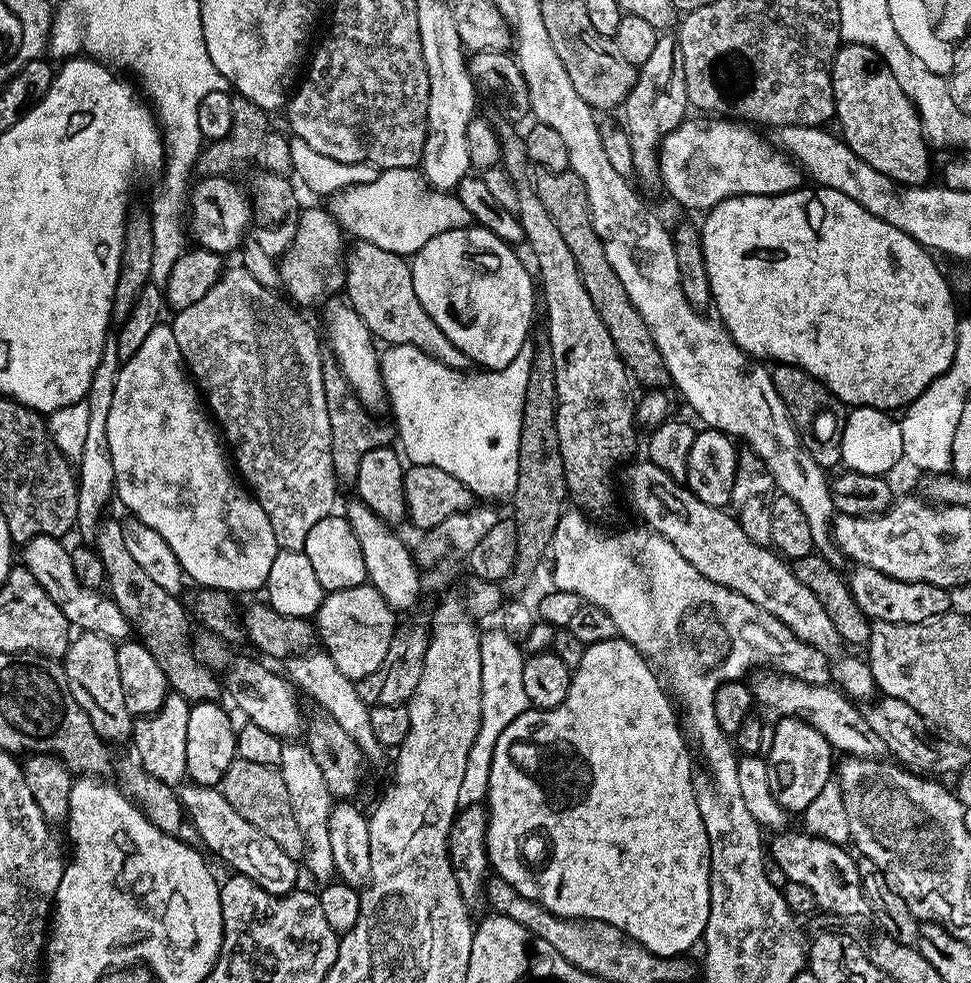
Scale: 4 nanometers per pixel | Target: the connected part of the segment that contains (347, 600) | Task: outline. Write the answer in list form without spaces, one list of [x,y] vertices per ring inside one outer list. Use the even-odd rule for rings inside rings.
[[[365,582],[350,586],[350,590],[327,593],[315,614],[314,623],[323,651],[346,678],[355,682],[366,678],[366,674],[374,674],[374,670],[382,666],[382,658],[386,658],[386,650],[390,650],[392,635],[398,630],[396,616],[386,598],[378,594],[373,584]]]

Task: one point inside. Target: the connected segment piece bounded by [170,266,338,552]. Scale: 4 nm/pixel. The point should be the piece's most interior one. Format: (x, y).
(257, 363)

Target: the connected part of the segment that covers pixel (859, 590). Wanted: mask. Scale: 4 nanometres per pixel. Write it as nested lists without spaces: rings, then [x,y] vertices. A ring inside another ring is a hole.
[[[856,564],[850,575],[850,587],[854,602],[867,614],[869,620],[898,622],[899,624],[917,624],[942,616],[953,607],[949,589],[939,588],[926,582],[910,582],[890,578],[865,564]]]

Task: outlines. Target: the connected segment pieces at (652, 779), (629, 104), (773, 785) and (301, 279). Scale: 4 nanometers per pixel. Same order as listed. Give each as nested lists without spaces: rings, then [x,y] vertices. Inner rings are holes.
[[[617,638],[587,645],[582,654],[582,662],[573,671],[570,694],[566,694],[566,702],[562,702],[562,706],[557,708],[523,712],[518,718],[514,718],[514,722],[510,722],[510,726],[506,726],[506,730],[502,730],[502,735],[498,737],[498,746],[494,746],[490,762],[486,797],[486,846],[491,871],[506,878],[506,882],[510,882],[510,886],[514,886],[514,890],[518,890],[522,898],[538,902],[555,916],[575,920],[597,920],[610,926],[618,926],[618,930],[622,930],[627,936],[646,946],[646,950],[659,956],[684,956],[695,944],[697,947],[701,943],[706,918],[710,918],[710,842],[706,826],[702,822],[702,814],[698,810],[697,785],[692,784],[693,753],[690,748],[688,753],[688,748],[684,745],[686,736],[678,723],[677,709],[662,680],[660,685],[659,679],[661,680],[661,677],[657,669],[644,659],[643,654],[629,640]]]
[[[657,35],[653,53],[650,58],[646,58],[644,64],[639,65],[634,86],[623,102],[623,112],[622,124],[628,129],[628,145],[632,151],[632,172],[640,175],[644,184],[659,185],[660,143],[666,138],[666,134],[684,123],[690,112],[679,35]]]
[[[796,716],[781,717],[773,736],[771,733],[765,757],[770,790],[790,814],[803,813],[806,806],[818,798],[819,791],[831,783],[830,774],[834,772],[834,750],[812,724],[806,728],[807,722]]]
[[[304,208],[300,214],[298,234],[294,234],[294,242],[290,242],[290,250],[279,257],[278,267],[283,287],[288,287],[287,299],[301,309],[311,304],[317,306],[333,299],[336,291],[344,288],[344,261],[346,259],[346,233],[334,219],[331,211],[324,208]]]

